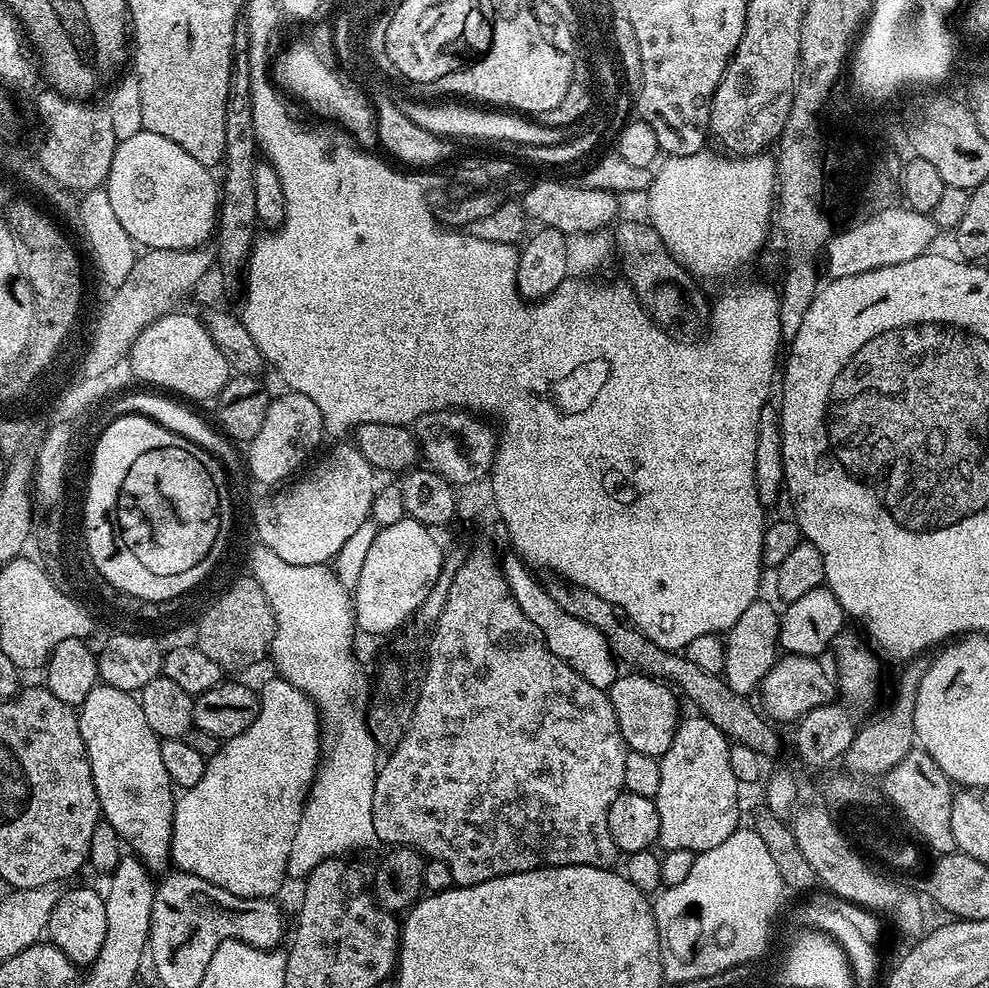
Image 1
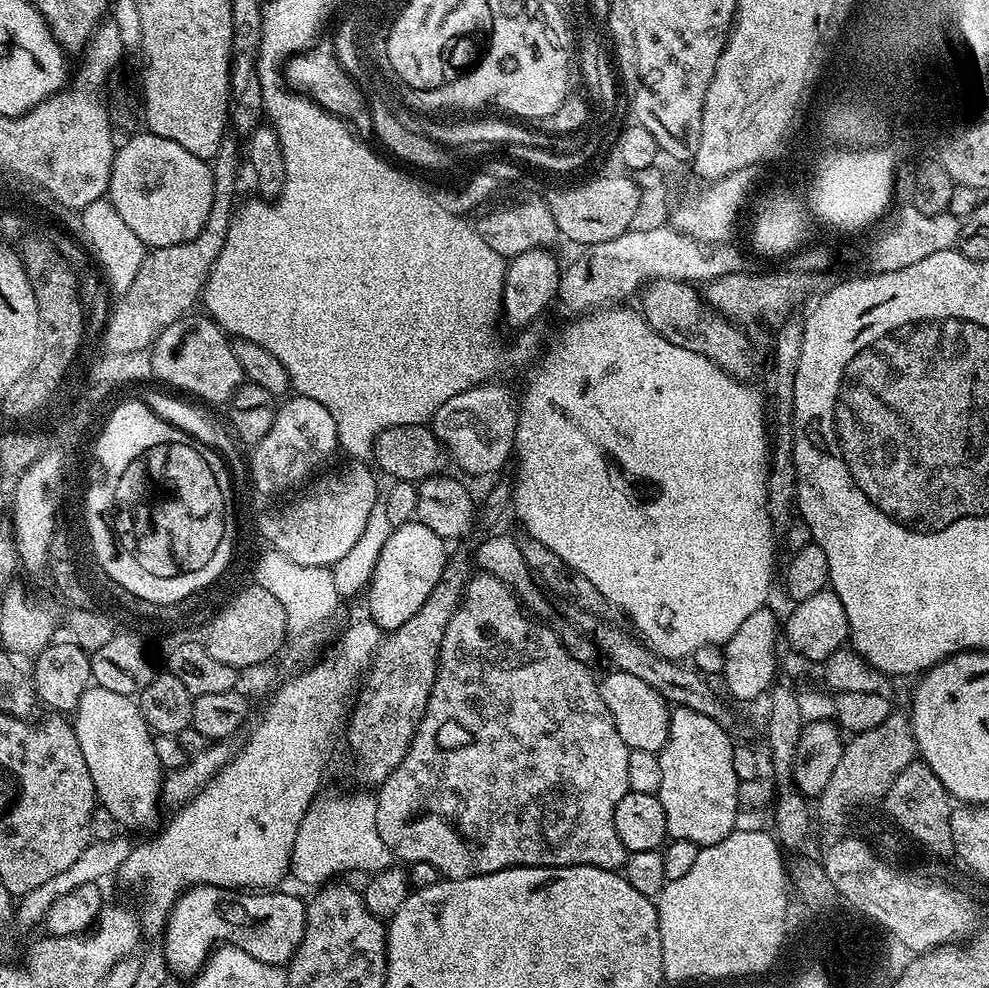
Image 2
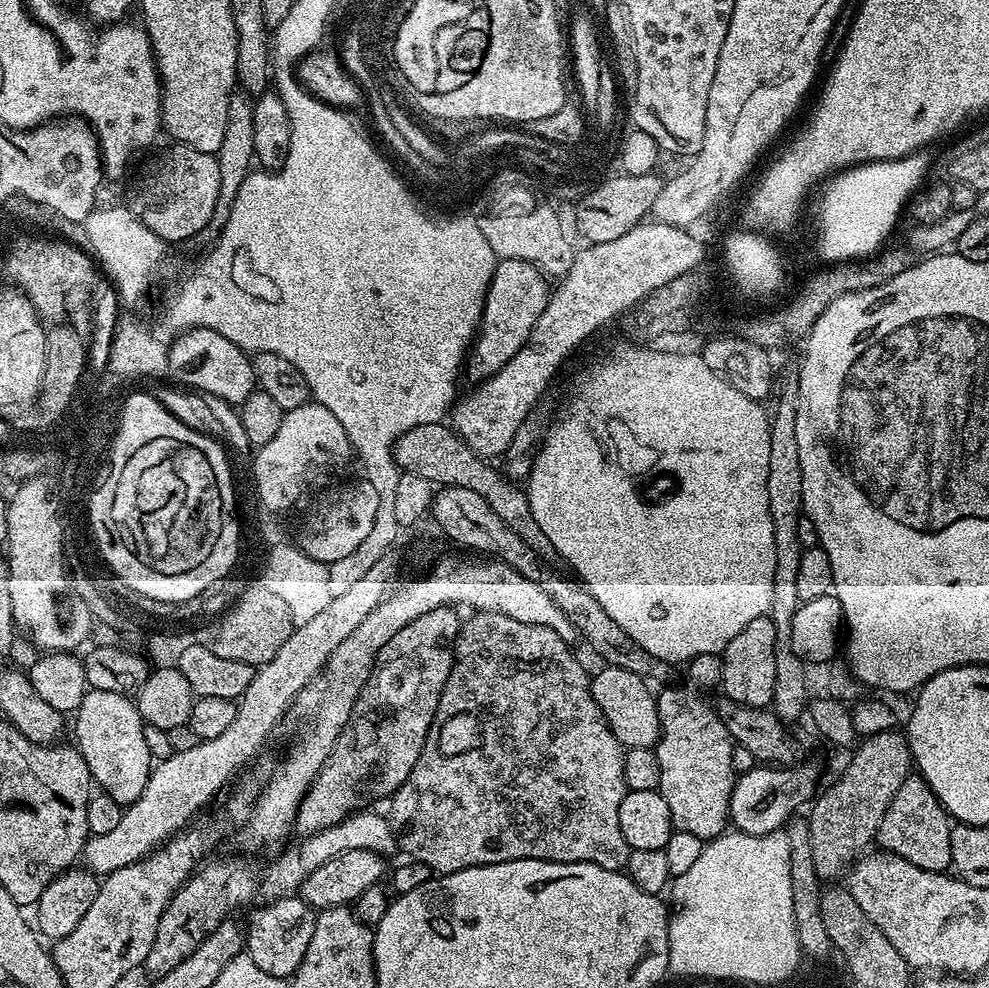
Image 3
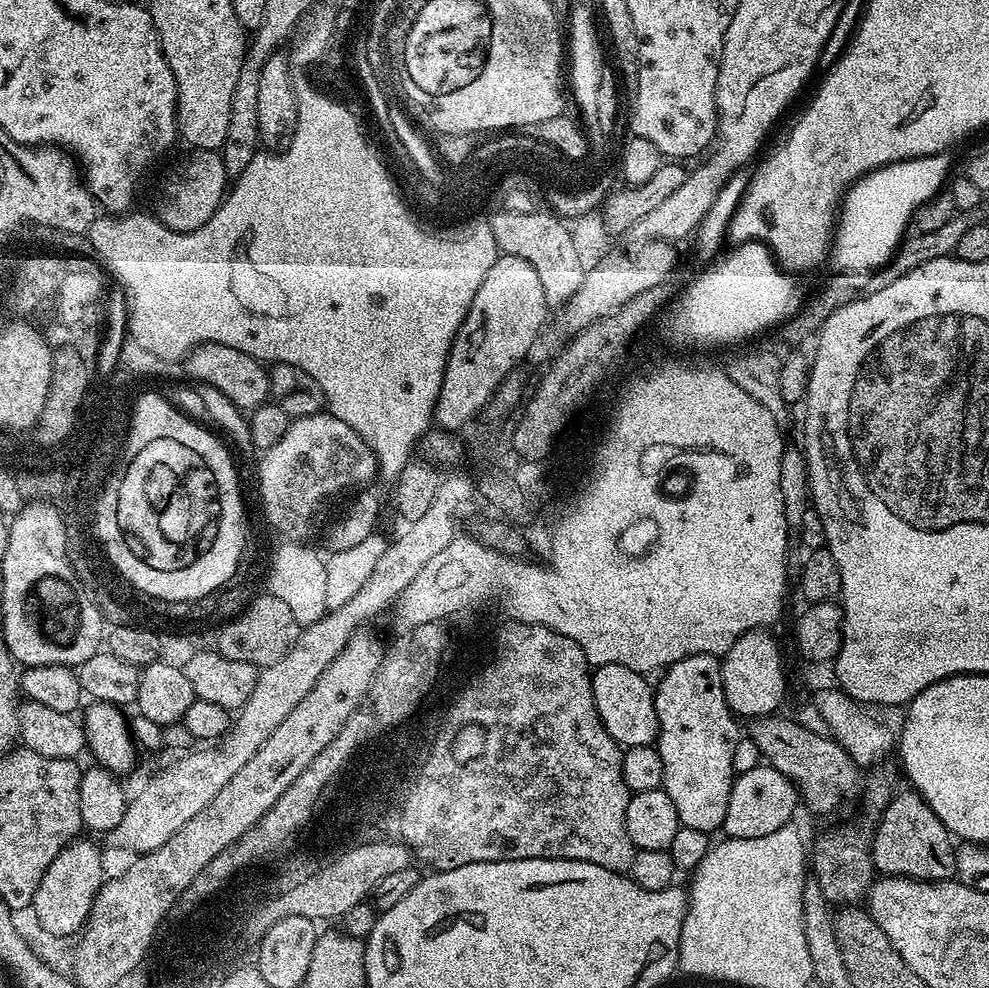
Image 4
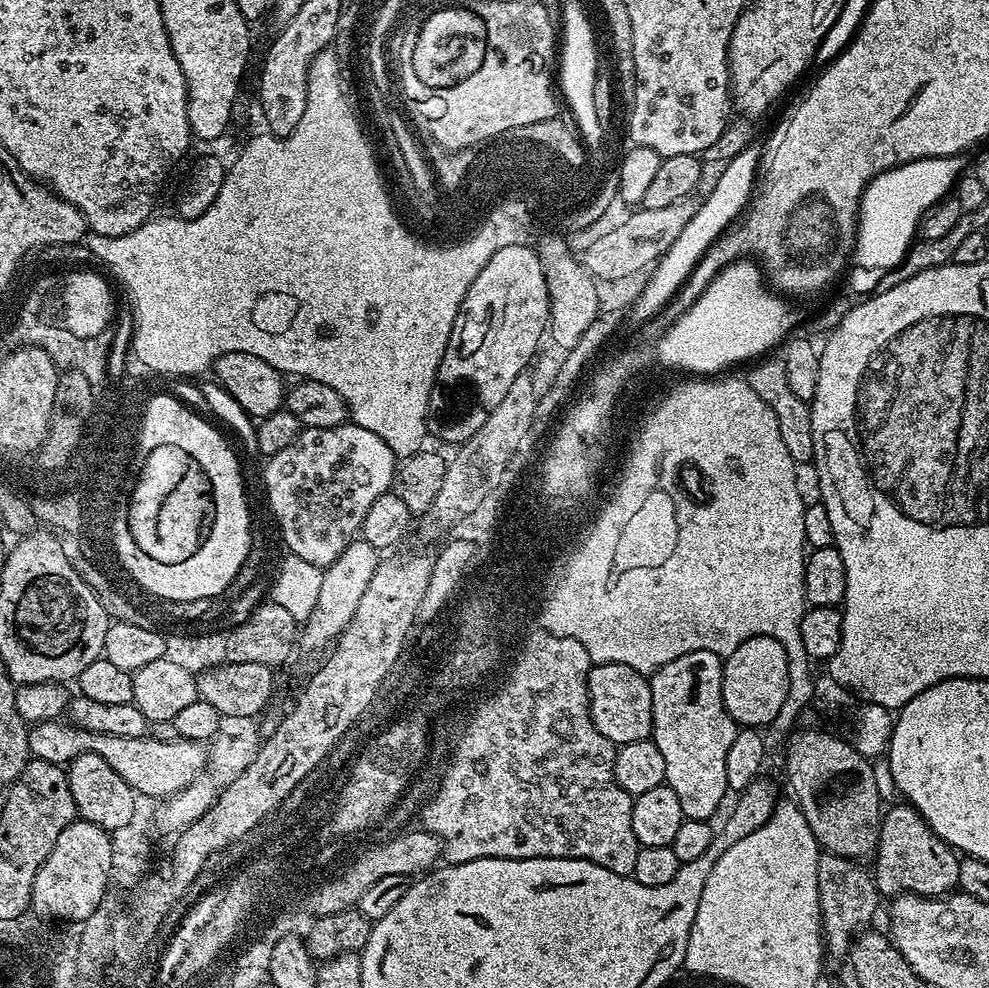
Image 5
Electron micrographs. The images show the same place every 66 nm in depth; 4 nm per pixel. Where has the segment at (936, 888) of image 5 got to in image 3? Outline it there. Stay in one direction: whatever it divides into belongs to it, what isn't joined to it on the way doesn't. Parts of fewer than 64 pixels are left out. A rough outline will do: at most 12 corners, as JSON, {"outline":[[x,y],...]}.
{"outline":[[902,782],[875,843],[922,870],[952,868],[948,811]]}

